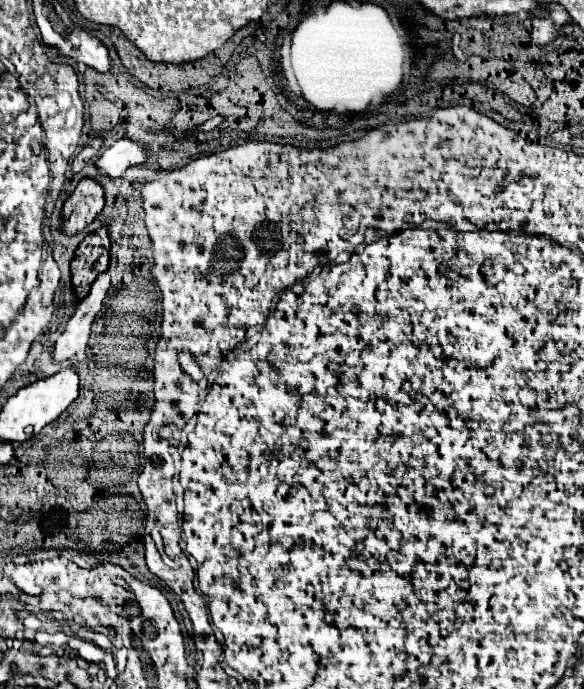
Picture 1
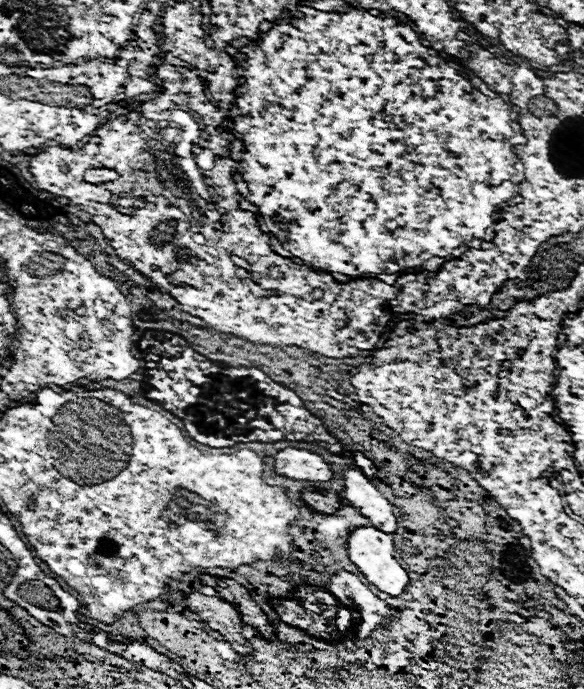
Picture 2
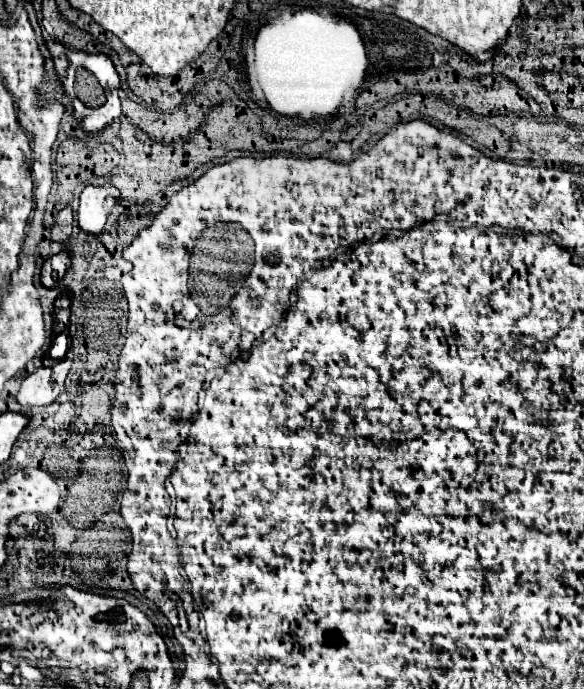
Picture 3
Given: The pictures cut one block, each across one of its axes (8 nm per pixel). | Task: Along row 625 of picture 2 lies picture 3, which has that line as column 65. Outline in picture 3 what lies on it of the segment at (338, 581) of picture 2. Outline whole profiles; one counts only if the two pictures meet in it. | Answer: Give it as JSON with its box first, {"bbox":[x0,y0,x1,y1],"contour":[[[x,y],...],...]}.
{"bbox":[16,358,72,406],"contour":[[[64,358],[56,366],[38,368],[22,380],[16,400],[22,406],[44,406],[52,404],[64,392],[64,380],[68,376],[72,358]]]}

